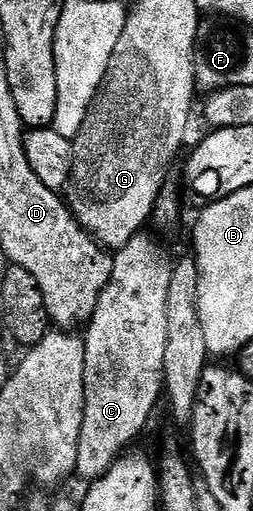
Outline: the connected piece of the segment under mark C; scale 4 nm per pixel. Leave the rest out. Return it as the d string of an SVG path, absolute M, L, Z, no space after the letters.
M148 232L135 234L132 239L115 251L112 259L114 272L110 272L110 280L106 288L100 293L98 304L94 308L91 318L86 323L86 329L82 337L85 344L85 418L82 420L81 438L78 444L78 458L75 473L87 480L100 478L106 471L114 465L117 460L129 449L128 446L144 430L144 425L148 422L148 417L152 414L152 409L156 406L156 401L161 401L164 389L164 361L166 360L166 299L170 293L170 276L174 265L173 259L168 259L168 254L148 235Z

